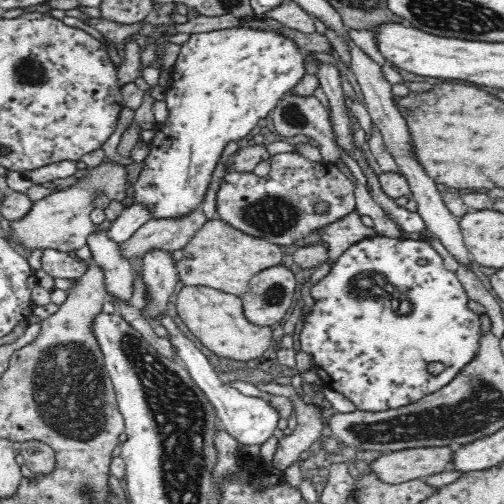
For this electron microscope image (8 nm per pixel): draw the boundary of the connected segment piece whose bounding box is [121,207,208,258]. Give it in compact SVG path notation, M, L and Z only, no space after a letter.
M198 207L182 216L154 218L138 228L125 243L121 243L122 254L126 258L142 258L142 254L150 248L170 252L180 250L207 220L202 208Z

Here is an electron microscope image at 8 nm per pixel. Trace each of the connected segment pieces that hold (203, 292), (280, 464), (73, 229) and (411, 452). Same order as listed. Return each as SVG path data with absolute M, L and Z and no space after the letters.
M184 285L177 294L176 310L197 340L218 356L230 360L254 360L270 346L272 328L256 326L246 318L242 296L210 287Z
M257 381L254 385L261 391L271 395L284 395L293 402L293 410L297 416L297 426L292 434L279 439L279 447L273 456L272 466L281 472L286 472L290 464L299 461L300 454L309 448L312 442L321 437L324 428L322 409L316 404L307 404L302 395L296 392L291 384L279 385L272 381Z
M101 162L99 165L85 168L81 178L75 184L51 192L44 198L34 201L32 208L17 221L11 222L12 234L9 240L26 248L54 248L74 254L86 244L86 236L95 228L91 221L91 212L95 209L95 198L104 193L111 201L124 202L128 194L128 175L126 166L116 162Z
M451 445L383 452L371 462L372 473L388 484L425 479L453 468L455 448Z

